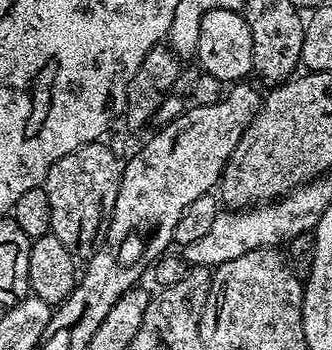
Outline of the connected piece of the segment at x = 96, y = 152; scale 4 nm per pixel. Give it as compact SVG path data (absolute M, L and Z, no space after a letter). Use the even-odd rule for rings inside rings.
M104 143L83 145L77 151L69 151L47 172L47 180L41 188L49 195L51 233L77 259L86 259L98 251L100 243L109 231L113 207L117 203L117 191L121 176L121 161Z

